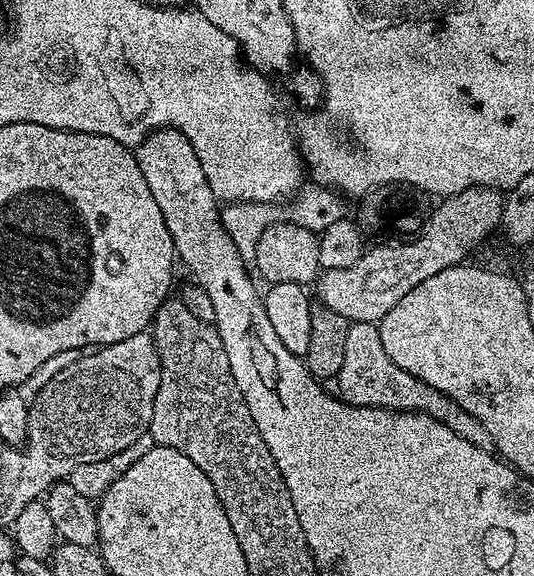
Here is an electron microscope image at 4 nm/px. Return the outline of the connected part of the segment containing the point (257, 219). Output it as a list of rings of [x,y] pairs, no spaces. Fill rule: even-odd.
[[[308,182],[294,194],[293,198],[283,202],[248,203],[238,201],[234,204],[226,204],[221,209],[221,222],[225,232],[232,238],[241,260],[250,266],[253,265],[256,258],[256,246],[259,244],[260,235],[264,234],[264,230],[268,226],[278,223],[296,224],[312,233],[320,234],[333,223],[347,219],[348,212],[346,212],[345,202],[347,203],[345,197],[337,191],[325,185]]]

